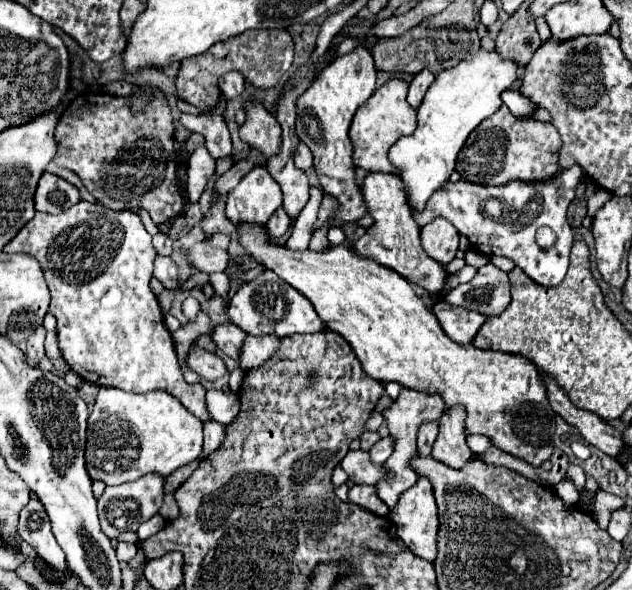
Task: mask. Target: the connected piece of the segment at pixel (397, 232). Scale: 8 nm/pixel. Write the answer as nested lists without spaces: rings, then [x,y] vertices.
[[[369,174],[361,186],[365,204],[369,208],[369,216],[375,220],[375,224],[367,230],[365,236],[361,236],[355,242],[347,242],[351,250],[361,258],[371,258],[373,262],[395,270],[405,280],[421,286],[425,292],[437,292],[445,286],[445,268],[443,264],[431,260],[419,238],[419,226],[411,216],[411,210],[405,202],[405,192],[401,190],[401,180],[395,174]]]

